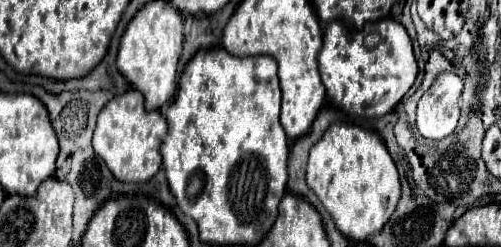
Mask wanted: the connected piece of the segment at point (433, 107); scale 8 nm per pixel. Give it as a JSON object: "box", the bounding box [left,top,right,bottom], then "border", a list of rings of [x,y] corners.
{"box":[416,73,462,139],"border":[[[442,73],[422,95],[416,107],[416,129],[426,139],[444,139],[454,133],[460,117],[462,79],[454,73]]]}

